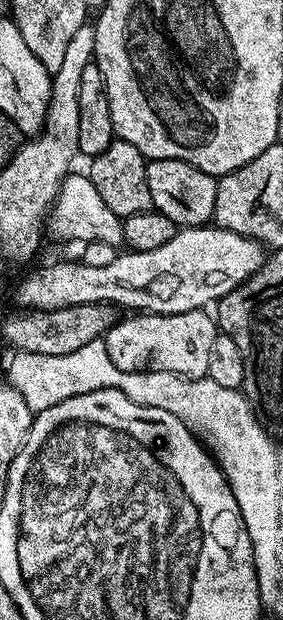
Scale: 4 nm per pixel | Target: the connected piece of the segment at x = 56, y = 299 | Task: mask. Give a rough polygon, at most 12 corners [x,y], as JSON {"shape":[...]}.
{"shape":[[212,223],[114,263],[44,265],[24,311],[185,313],[258,272],[265,246]]}

